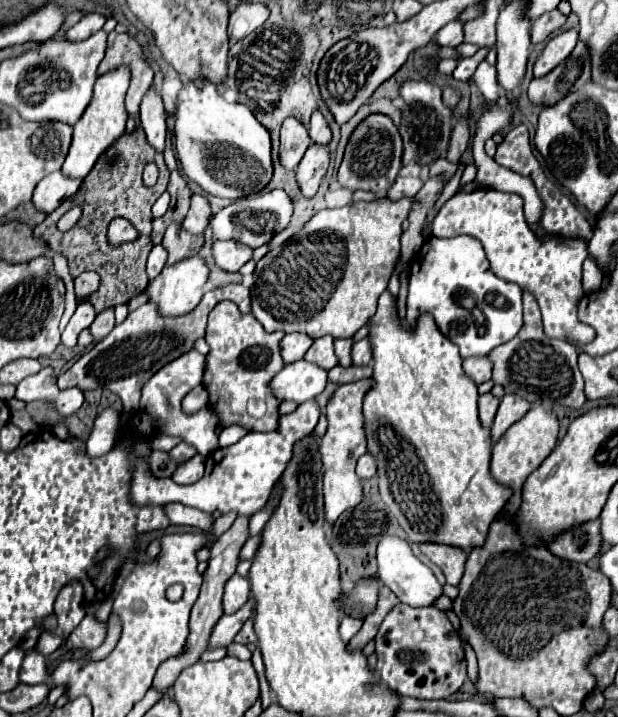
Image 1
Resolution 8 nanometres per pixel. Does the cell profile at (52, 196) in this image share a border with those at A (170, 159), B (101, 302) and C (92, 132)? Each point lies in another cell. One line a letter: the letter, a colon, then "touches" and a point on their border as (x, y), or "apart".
A: apart
B: touches (66, 197)
C: touches (69, 176)

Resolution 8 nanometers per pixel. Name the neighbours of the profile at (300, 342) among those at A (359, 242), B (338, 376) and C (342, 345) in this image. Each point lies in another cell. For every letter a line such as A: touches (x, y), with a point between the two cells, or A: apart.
A: touches (300, 332)
B: apart
C: apart

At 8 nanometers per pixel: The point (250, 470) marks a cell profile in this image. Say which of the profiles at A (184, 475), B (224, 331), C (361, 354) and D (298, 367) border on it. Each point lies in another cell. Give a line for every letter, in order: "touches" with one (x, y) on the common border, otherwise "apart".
A: touches (191, 483)
B: touches (268, 431)
C: apart
D: touches (306, 401)

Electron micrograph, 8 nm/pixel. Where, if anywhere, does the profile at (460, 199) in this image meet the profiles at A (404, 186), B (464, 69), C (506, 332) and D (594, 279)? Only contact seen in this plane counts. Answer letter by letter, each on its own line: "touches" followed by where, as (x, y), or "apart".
A: apart
B: apart
C: touches (485, 255)
D: touches (581, 274)

